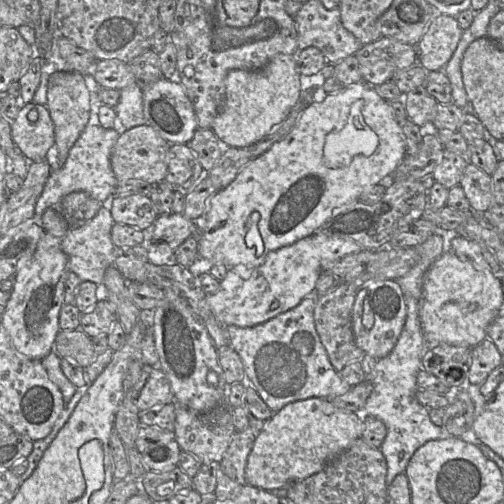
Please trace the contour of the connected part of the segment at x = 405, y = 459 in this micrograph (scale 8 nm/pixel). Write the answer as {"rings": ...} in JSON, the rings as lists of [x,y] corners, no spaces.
{"rings":[[[407,294],[405,301],[407,313],[404,327],[393,350],[377,361],[371,380],[373,390],[363,409],[363,415],[381,420],[387,428],[386,437],[379,448],[387,463],[387,490],[394,478],[404,473],[411,457],[419,447],[430,440],[451,436],[444,426],[436,426],[430,420],[429,409],[424,407],[416,397],[419,391],[417,375],[422,369],[421,362],[426,350],[426,341],[420,320],[420,300]]]}

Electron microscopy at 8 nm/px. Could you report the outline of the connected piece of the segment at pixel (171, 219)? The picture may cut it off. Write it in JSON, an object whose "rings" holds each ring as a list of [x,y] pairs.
{"rings":[[[182,213],[159,215],[153,223],[152,242],[163,240],[171,249],[176,249],[194,233],[194,222]]]}

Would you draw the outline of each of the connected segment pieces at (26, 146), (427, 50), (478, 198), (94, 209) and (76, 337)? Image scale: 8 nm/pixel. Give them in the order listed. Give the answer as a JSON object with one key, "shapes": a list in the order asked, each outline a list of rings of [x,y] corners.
{"shapes":[[[[33,102],[23,104],[16,118],[11,122],[11,135],[18,151],[29,162],[46,159],[49,148],[55,144],[54,124],[46,105]]],[[[441,14],[433,19],[417,45],[418,64],[427,72],[442,70],[455,52],[463,32],[456,17]]],[[[468,163],[459,185],[463,188],[472,211],[483,213],[489,209],[492,203],[492,179],[490,175],[474,164]]],[[[75,191],[62,197],[57,208],[69,228],[77,228],[92,219],[102,206],[87,192]]],[[[59,330],[55,337],[54,350],[61,358],[68,358],[85,368],[96,357],[90,337],[82,330]]]]}

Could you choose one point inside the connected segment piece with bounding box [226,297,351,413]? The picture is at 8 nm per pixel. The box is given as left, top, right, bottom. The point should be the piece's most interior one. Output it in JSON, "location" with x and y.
{"location":[284,357]}

